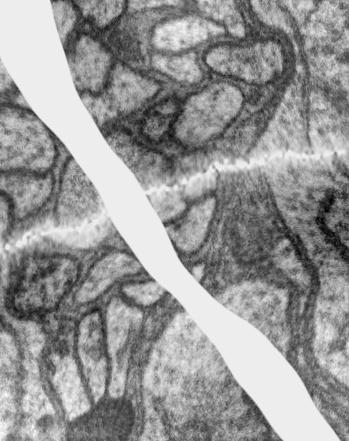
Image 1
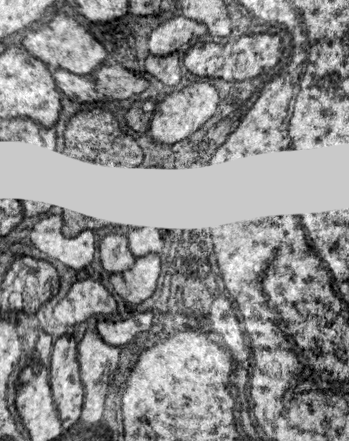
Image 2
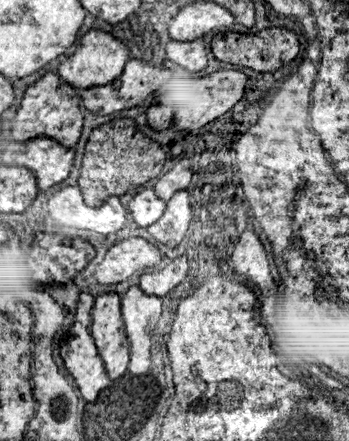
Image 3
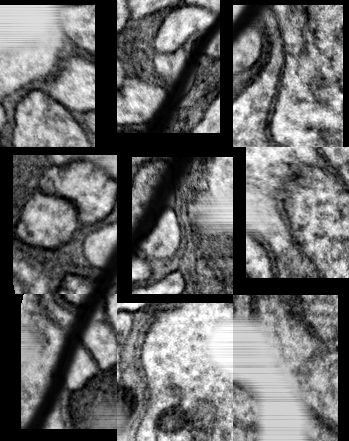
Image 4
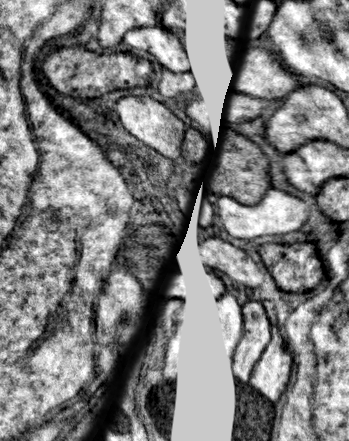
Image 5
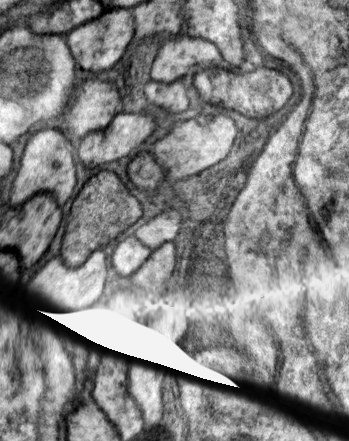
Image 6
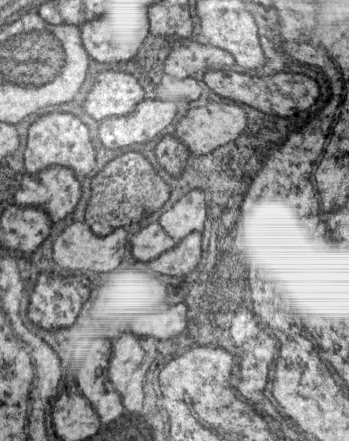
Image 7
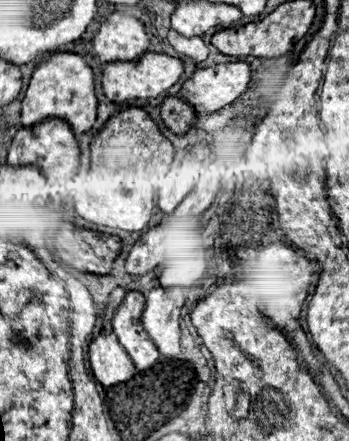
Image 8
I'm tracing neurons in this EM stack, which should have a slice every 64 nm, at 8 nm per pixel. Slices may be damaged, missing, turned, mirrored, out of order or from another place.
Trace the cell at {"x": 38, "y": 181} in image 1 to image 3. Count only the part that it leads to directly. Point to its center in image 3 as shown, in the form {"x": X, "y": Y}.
{"x": 51, "y": 163}

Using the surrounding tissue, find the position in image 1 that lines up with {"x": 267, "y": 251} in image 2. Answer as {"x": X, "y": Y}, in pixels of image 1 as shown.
{"x": 323, "y": 197}

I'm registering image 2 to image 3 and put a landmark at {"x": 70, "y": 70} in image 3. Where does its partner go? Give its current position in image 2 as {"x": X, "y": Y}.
{"x": 39, "y": 47}

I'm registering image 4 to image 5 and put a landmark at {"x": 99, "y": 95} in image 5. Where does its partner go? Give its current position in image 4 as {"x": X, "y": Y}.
{"x": 213, "y": 54}

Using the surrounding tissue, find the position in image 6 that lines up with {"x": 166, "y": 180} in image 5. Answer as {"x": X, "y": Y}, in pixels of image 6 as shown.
{"x": 187, "y": 204}

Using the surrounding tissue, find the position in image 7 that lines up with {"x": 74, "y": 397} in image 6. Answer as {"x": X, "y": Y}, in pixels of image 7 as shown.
{"x": 59, "y": 383}

